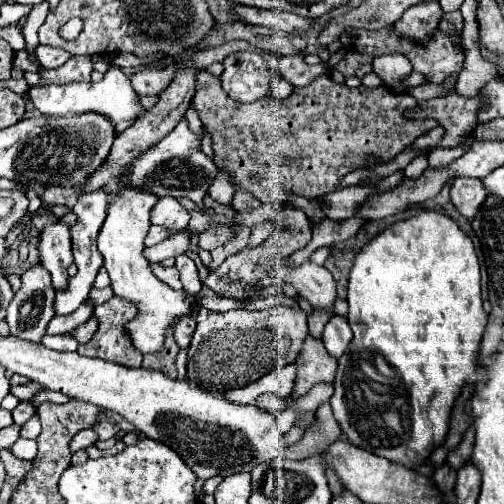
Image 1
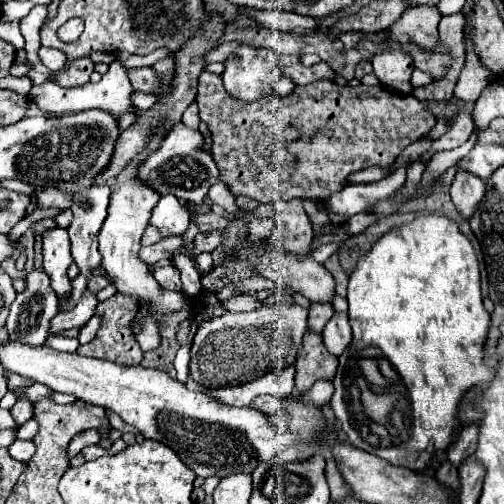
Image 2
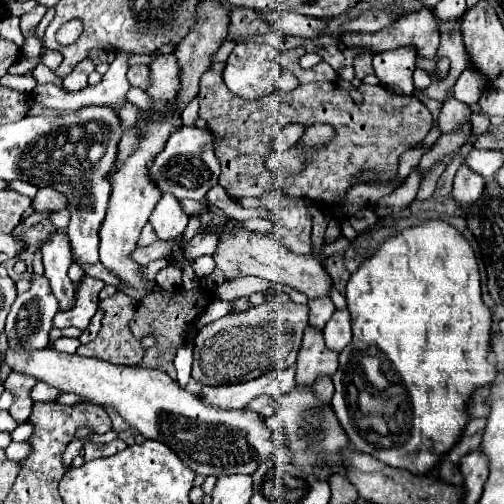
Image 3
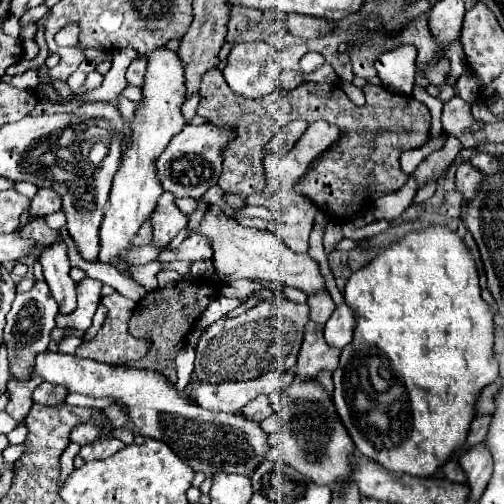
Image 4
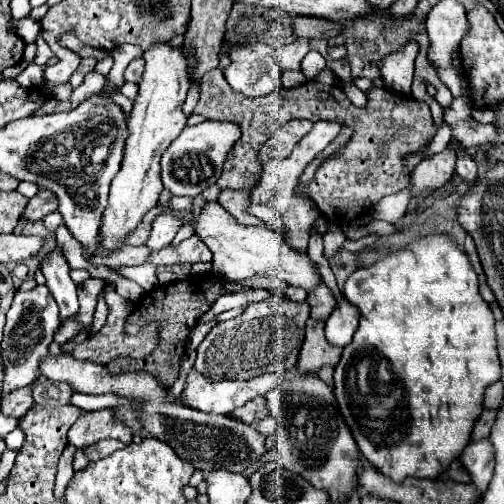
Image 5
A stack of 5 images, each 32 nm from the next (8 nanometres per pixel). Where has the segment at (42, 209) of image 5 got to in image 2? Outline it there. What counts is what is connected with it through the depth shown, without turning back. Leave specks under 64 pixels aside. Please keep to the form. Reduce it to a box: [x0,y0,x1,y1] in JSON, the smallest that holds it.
[36,186,74,208]

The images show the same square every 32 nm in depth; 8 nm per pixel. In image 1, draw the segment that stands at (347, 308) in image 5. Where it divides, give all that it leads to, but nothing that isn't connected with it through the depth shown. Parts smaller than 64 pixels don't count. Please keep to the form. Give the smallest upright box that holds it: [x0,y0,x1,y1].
[322,316,352,358]

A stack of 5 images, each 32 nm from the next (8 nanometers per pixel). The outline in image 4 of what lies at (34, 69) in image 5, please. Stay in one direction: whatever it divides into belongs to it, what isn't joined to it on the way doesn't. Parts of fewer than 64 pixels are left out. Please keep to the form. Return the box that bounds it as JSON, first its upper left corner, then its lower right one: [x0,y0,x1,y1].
[2,68,38,90]

